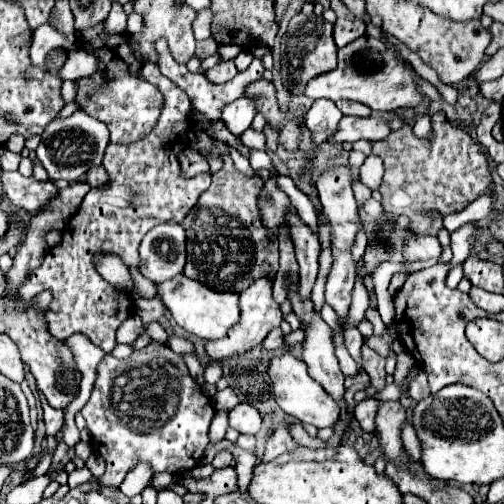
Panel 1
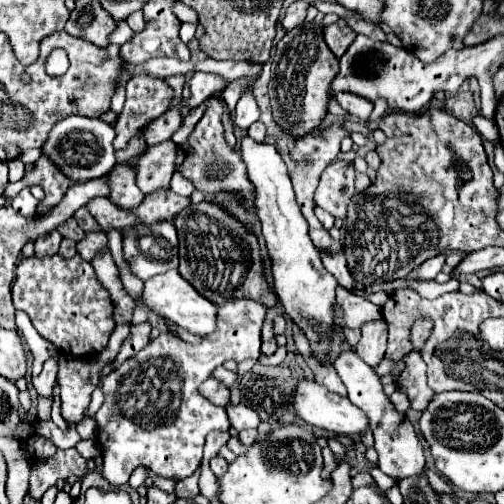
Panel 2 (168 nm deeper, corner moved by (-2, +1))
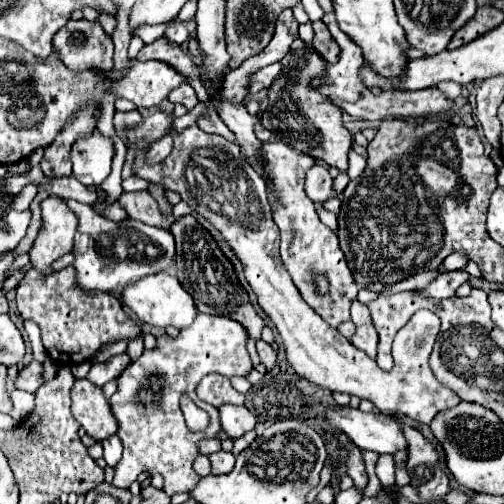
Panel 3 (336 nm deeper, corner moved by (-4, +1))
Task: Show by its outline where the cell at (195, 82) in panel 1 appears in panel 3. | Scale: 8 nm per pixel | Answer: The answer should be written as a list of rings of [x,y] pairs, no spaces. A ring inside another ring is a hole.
[[[148,115],[144,121],[126,131],[128,147],[146,139],[144,147],[134,153],[132,175],[176,191],[182,201],[186,201],[198,215],[202,215],[214,229],[222,233],[224,241],[242,263],[246,283],[256,293],[258,305],[278,331],[290,367],[300,377],[330,391],[368,399],[378,411],[396,413],[400,417],[408,415],[422,425],[430,425],[438,413],[452,409],[462,401],[452,389],[444,387],[434,377],[428,365],[428,357],[440,331],[440,319],[432,311],[420,309],[398,331],[394,337],[394,367],[390,371],[382,371],[376,361],[368,359],[366,353],[356,349],[346,337],[320,319],[308,307],[308,303],[304,303],[296,285],[292,285],[288,271],[284,265],[280,265],[280,235],[272,221],[270,203],[266,199],[266,181],[252,169],[250,163],[244,161],[236,145],[204,133],[196,125],[190,125],[180,133],[182,137],[174,139],[172,153],[162,163],[146,163],[148,147],[158,141],[160,135],[168,135],[172,131],[170,127],[172,119],[168,115]]]

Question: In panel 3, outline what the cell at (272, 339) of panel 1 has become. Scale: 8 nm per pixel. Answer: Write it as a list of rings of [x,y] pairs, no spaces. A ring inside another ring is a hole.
[[[256,341],[256,351],[258,351],[258,357],[260,357],[260,363],[266,367],[266,371],[272,371],[274,363],[276,363],[276,351],[272,349],[272,345],[264,343],[264,341]]]

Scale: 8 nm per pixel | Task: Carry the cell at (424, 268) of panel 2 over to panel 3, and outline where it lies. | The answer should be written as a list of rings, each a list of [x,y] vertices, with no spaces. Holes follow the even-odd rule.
[[[452,253],[450,257],[446,257],[444,261],[444,269],[446,271],[458,271],[458,269],[466,269],[470,257],[464,255],[464,253]]]

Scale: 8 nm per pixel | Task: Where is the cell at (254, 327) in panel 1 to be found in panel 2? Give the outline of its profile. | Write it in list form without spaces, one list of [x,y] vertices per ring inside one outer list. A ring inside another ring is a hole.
[[[248,297],[230,299],[218,311],[218,327],[214,329],[214,333],[202,337],[200,345],[184,343],[166,331],[166,333],[160,333],[158,339],[150,341],[136,357],[122,363],[120,369],[104,377],[102,391],[106,399],[98,409],[98,413],[94,415],[94,419],[98,423],[98,437],[100,437],[98,443],[104,457],[102,475],[110,485],[116,487],[116,485],[128,483],[132,469],[136,469],[138,465],[146,465],[156,475],[162,475],[174,481],[182,481],[190,477],[200,467],[206,435],[216,429],[228,431],[230,421],[224,407],[216,407],[206,397],[200,395],[198,385],[206,381],[210,373],[226,359],[234,359],[240,363],[246,359],[256,361],[260,357],[260,331],[262,331],[266,313],[268,313],[268,307],[256,299],[248,299]]]

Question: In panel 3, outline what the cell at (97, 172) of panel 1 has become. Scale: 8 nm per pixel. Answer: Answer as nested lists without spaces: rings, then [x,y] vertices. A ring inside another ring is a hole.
[[[122,193],[120,195],[120,203],[126,207],[130,219],[142,221],[146,225],[152,227],[160,227],[160,229],[170,229],[174,223],[172,215],[162,215],[156,199],[148,193]]]

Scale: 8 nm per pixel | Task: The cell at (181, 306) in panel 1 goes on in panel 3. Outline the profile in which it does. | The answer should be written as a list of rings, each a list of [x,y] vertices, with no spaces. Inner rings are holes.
[[[156,273],[156,275],[148,275],[142,277],[126,287],[122,287],[118,293],[114,293],[128,309],[132,309],[136,313],[136,317],[142,323],[154,325],[154,327],[168,327],[174,325],[178,329],[184,329],[188,325],[192,325],[192,321],[198,315],[198,309],[192,301],[192,297],[188,297],[188,293],[178,285],[176,277],[170,273]]]

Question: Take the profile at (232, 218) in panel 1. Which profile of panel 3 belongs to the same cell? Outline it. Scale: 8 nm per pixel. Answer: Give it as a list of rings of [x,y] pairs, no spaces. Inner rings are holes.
[[[186,215],[178,219],[172,225],[172,235],[176,239],[176,277],[180,285],[188,291],[188,295],[194,299],[194,305],[200,313],[212,313],[222,315],[228,319],[238,321],[244,325],[250,339],[260,339],[260,331],[266,325],[262,317],[254,311],[254,307],[248,301],[248,293],[238,283],[236,271],[232,263],[222,255],[222,251],[216,247],[216,241],[208,231],[198,225],[198,221],[192,215]]]

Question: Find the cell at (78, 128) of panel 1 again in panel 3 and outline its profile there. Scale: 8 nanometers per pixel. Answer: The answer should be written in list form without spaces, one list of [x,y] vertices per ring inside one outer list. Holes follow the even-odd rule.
[[[96,131],[72,147],[72,173],[82,185],[98,187],[110,175],[114,147],[108,137]]]

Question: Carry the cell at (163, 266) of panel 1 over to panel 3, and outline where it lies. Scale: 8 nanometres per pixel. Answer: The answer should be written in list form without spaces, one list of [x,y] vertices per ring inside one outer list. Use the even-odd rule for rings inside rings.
[[[66,201],[68,207],[78,215],[80,219],[80,225],[76,229],[76,237],[74,237],[74,261],[72,261],[72,267],[76,271],[76,287],[82,289],[82,291],[114,291],[120,289],[120,285],[128,285],[140,277],[146,277],[146,275],[152,275],[152,273],[160,273],[160,271],[166,271],[166,269],[172,269],[172,257],[174,257],[174,237],[168,229],[156,229],[156,227],[148,227],[140,221],[134,221],[134,219],[128,219],[124,223],[114,223],[110,219],[104,219],[100,217],[92,207],[88,205],[82,205],[78,201]],[[124,237],[128,241],[128,247],[124,249],[124,255],[116,255],[114,253],[114,245],[116,241]],[[104,249],[110,249],[114,255],[112,257],[104,257]]]

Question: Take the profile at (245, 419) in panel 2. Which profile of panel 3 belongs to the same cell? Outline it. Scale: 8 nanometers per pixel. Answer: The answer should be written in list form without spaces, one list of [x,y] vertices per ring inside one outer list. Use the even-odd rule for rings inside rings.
[[[220,405],[218,413],[220,413],[220,427],[230,439],[242,437],[256,425],[256,417],[244,405]]]

